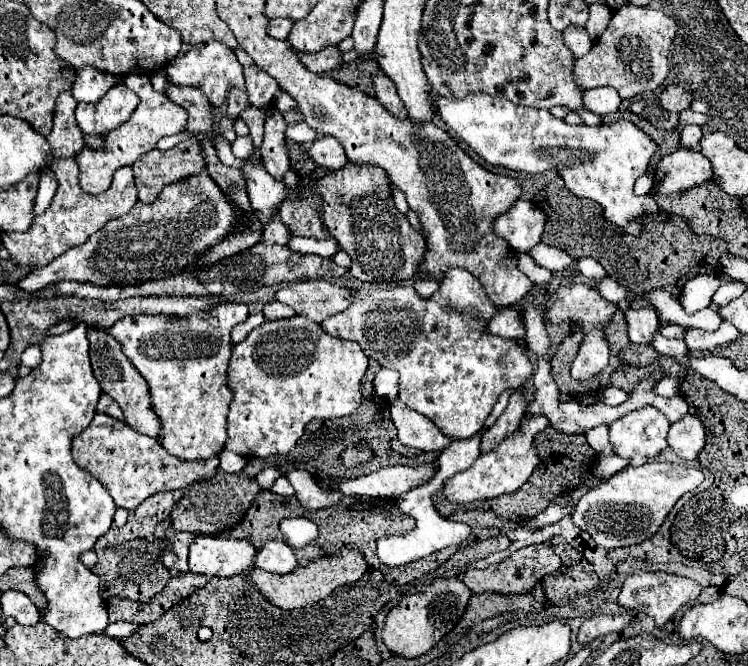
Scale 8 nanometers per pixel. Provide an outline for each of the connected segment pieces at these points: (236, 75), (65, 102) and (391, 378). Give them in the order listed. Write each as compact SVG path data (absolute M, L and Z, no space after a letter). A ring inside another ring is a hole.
M211 40L203 48L193 48L187 54L177 56L175 60L171 60L169 66L167 66L167 74L179 86L193 86L193 88L203 90L213 106L221 106L233 86L245 88L243 68L237 62L233 50L227 48L225 44L217 42L217 40Z
M61 92L55 102L55 116L53 116L53 130L47 136L51 146L51 154L55 158L75 158L83 150L83 134L79 132L75 120L77 100L71 92Z
M379 368L375 376L375 392L387 400L397 398L397 386L399 386L399 372L393 368Z

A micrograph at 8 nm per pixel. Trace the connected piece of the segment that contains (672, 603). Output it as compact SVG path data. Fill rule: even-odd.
M637 572L625 578L621 594L619 594L619 604L627 610L639 610L655 618L655 624L661 628L667 620L671 620L671 616L681 606L693 604L699 594L701 594L701 586L691 578L683 578L677 574L667 574L667 572Z

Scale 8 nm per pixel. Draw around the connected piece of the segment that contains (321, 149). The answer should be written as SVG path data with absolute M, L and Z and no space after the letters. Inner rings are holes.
M333 136L317 138L309 148L309 156L315 160L317 166L325 166L329 170L341 170L349 162L341 142Z

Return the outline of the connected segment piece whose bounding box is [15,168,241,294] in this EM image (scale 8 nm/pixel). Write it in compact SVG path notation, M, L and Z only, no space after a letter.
M207 168L195 176L165 186L151 204L135 204L125 216L107 222L85 244L71 248L51 264L33 270L15 288L35 294L61 280L91 282L99 286L139 284L145 280L163 280L175 276L199 260L199 252L215 240L223 240L239 224L239 208L227 204L227 198L211 180Z

